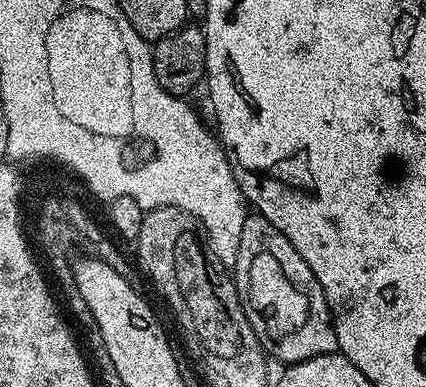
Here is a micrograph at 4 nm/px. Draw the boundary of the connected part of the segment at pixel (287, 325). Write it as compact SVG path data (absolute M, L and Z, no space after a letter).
M249 217L242 225L242 238L238 245L238 261L234 268L236 292L240 305L254 329L261 347L271 358L279 359L285 365L301 363L310 357L331 355L337 350L336 334L332 328L332 314L328 311L328 302L322 293L322 285L318 285L318 277L302 261L302 253L286 241L270 221L259 217Z

